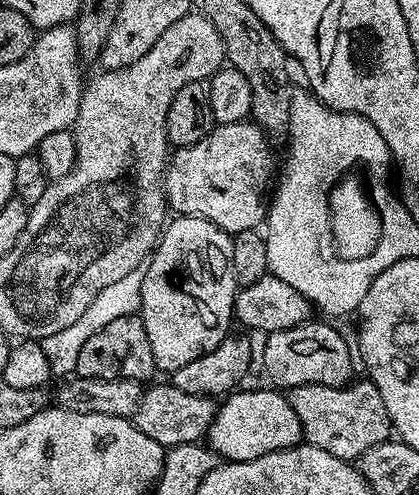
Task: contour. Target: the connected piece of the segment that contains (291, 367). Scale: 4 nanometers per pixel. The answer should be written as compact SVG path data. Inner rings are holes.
M311 319L304 325L271 333L263 341L266 342L262 345L262 353L260 349L260 361L262 357L262 365L275 386L351 384L350 372L354 369L350 362L351 346L349 349L345 339L330 325Z

